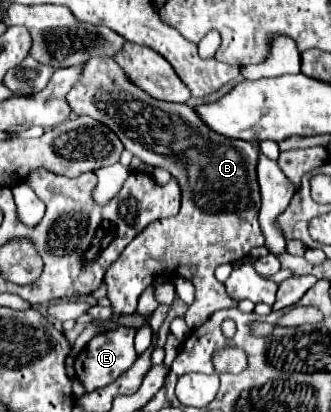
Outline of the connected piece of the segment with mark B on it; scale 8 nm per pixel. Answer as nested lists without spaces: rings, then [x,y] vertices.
[[[110,57],[88,59],[66,99],[76,115],[90,115],[102,121],[132,155],[146,165],[170,171],[182,185],[180,213],[174,219],[150,223],[106,271],[104,283],[114,313],[134,313],[138,297],[156,275],[182,275],[194,283],[196,301],[186,311],[190,327],[202,325],[220,309],[238,307],[238,301],[230,299],[225,286],[216,281],[214,269],[264,245],[264,235],[258,225],[260,193],[254,173],[258,161],[256,147],[246,141],[230,141],[206,129],[186,103],[166,103],[148,97],[126,81],[126,75]]]

